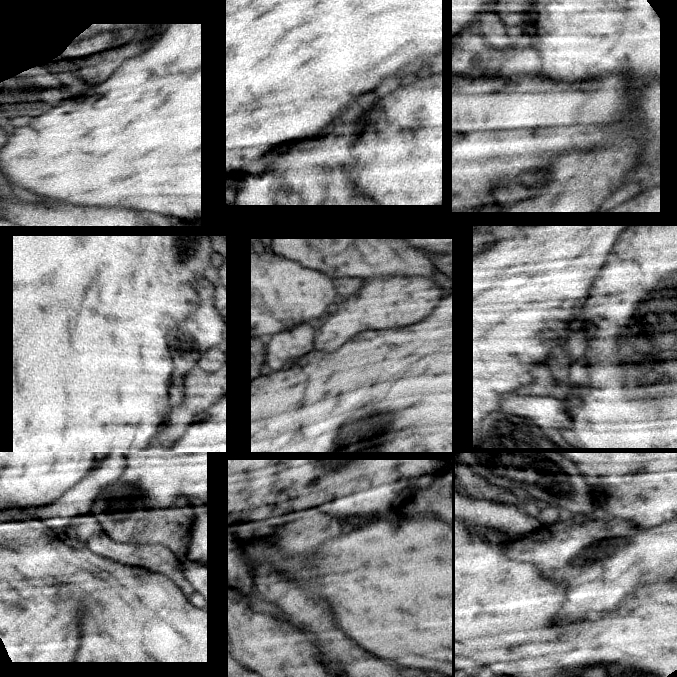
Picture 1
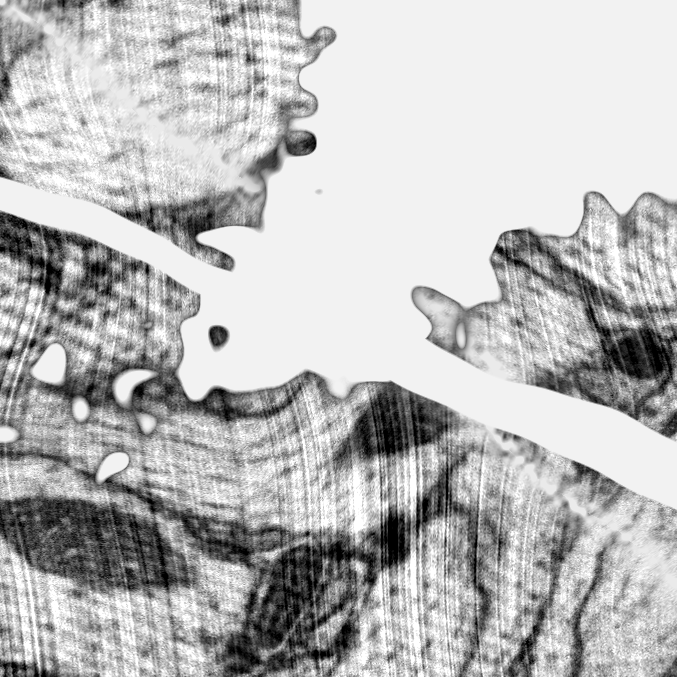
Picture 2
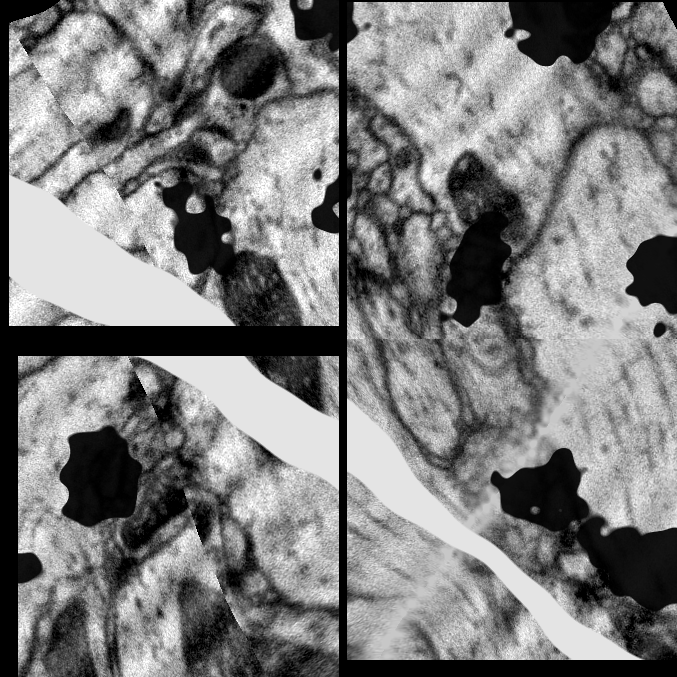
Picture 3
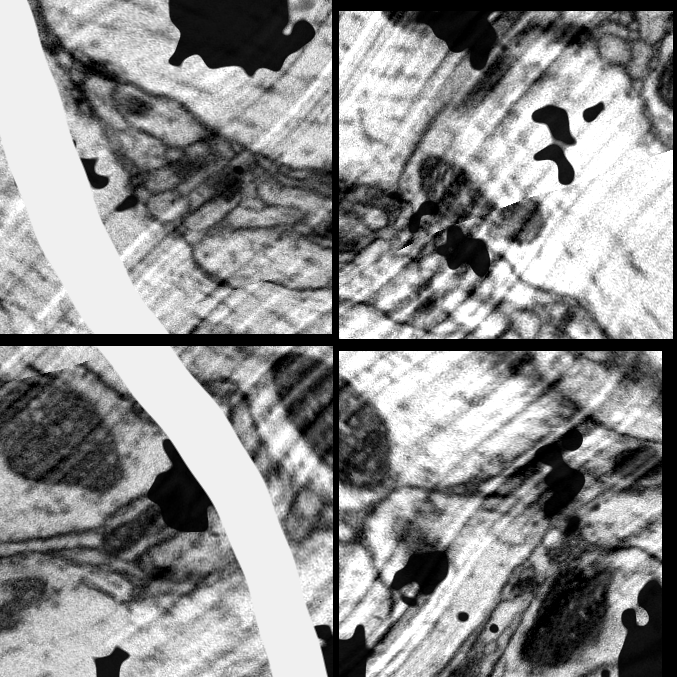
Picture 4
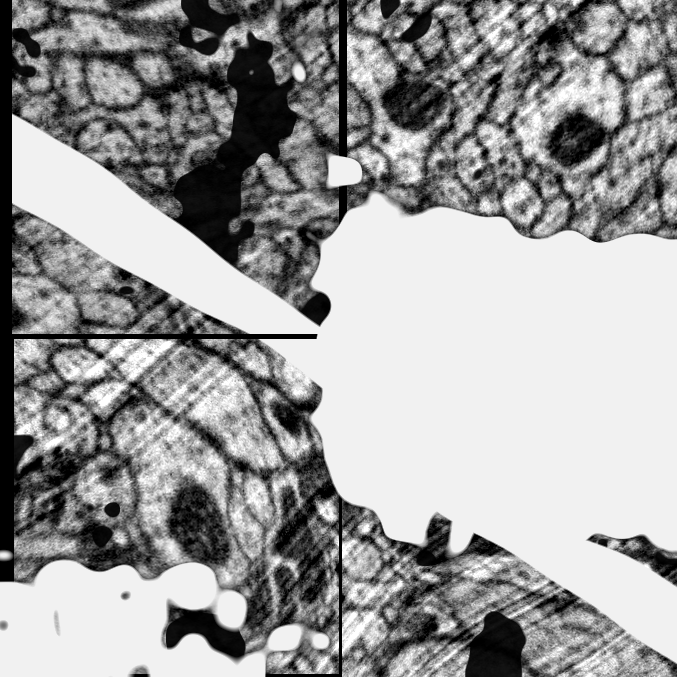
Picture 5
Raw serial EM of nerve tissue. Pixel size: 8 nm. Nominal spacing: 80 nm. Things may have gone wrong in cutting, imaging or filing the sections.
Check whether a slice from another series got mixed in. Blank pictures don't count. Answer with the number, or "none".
5

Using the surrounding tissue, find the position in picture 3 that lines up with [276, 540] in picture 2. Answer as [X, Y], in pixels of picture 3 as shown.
[232, 534]

